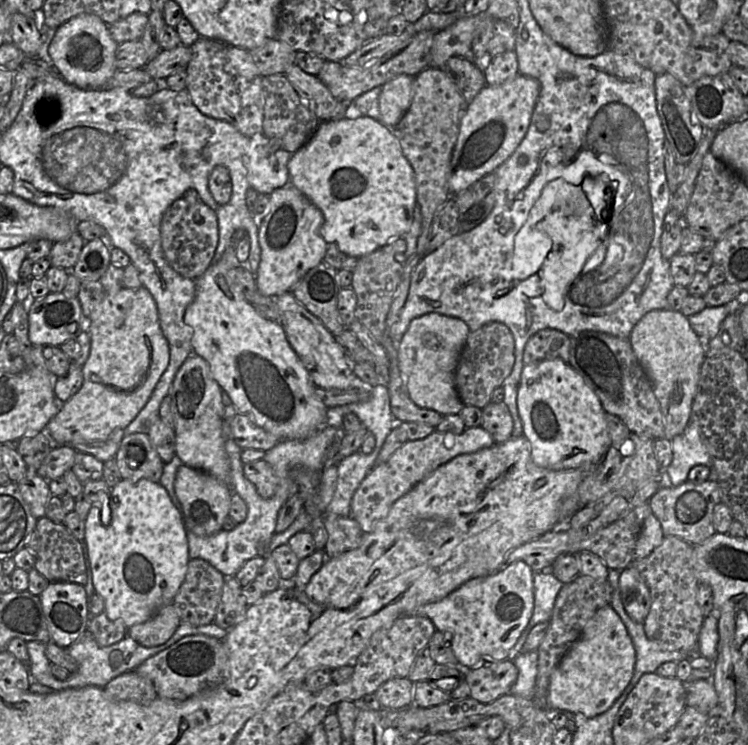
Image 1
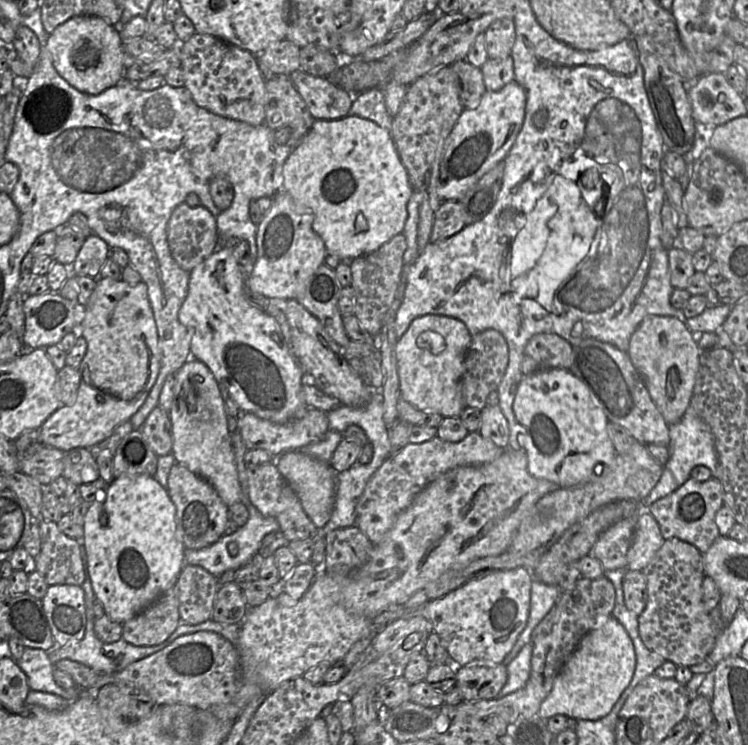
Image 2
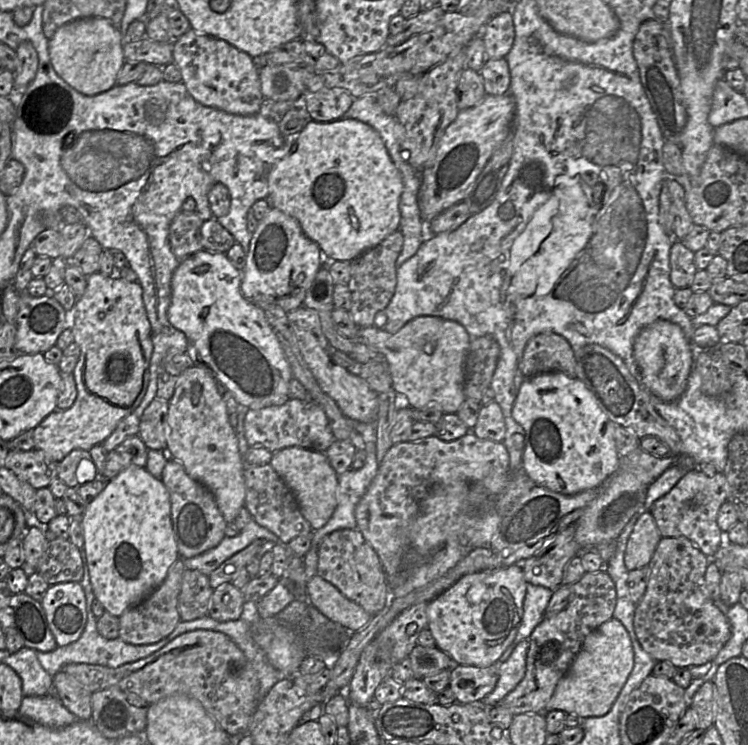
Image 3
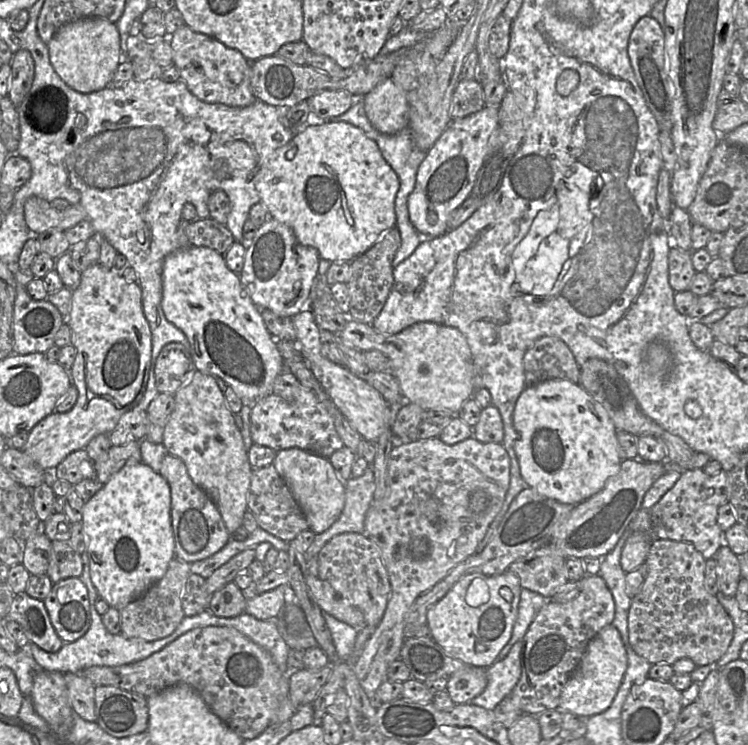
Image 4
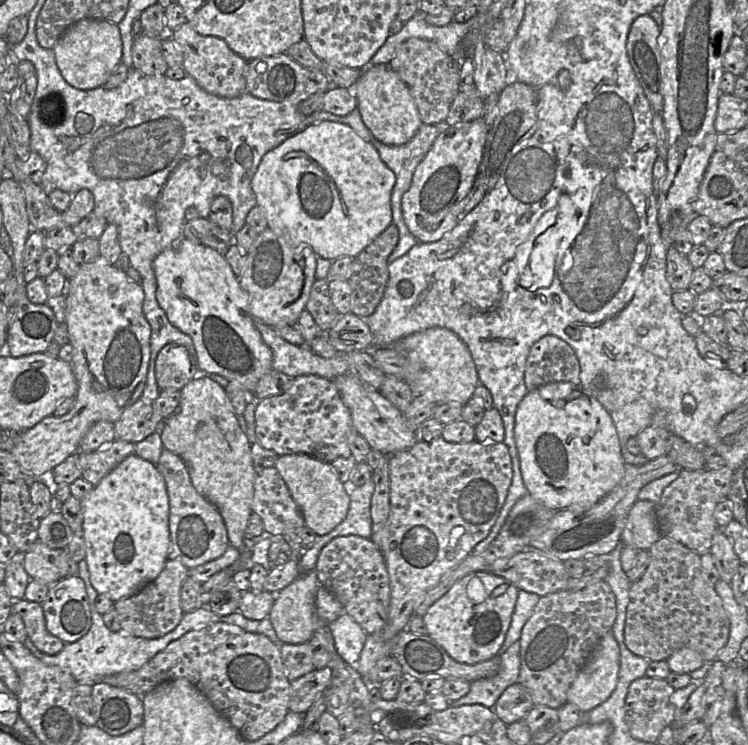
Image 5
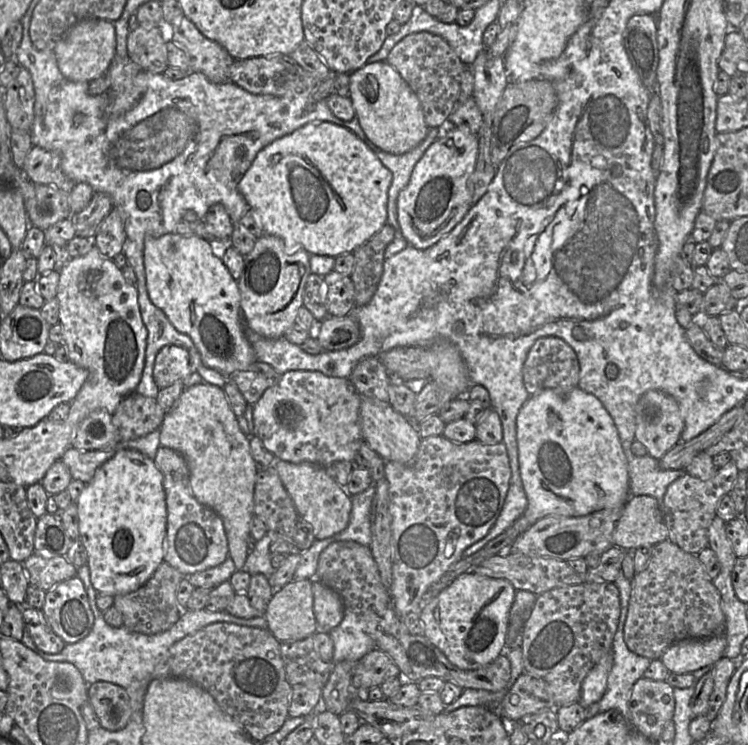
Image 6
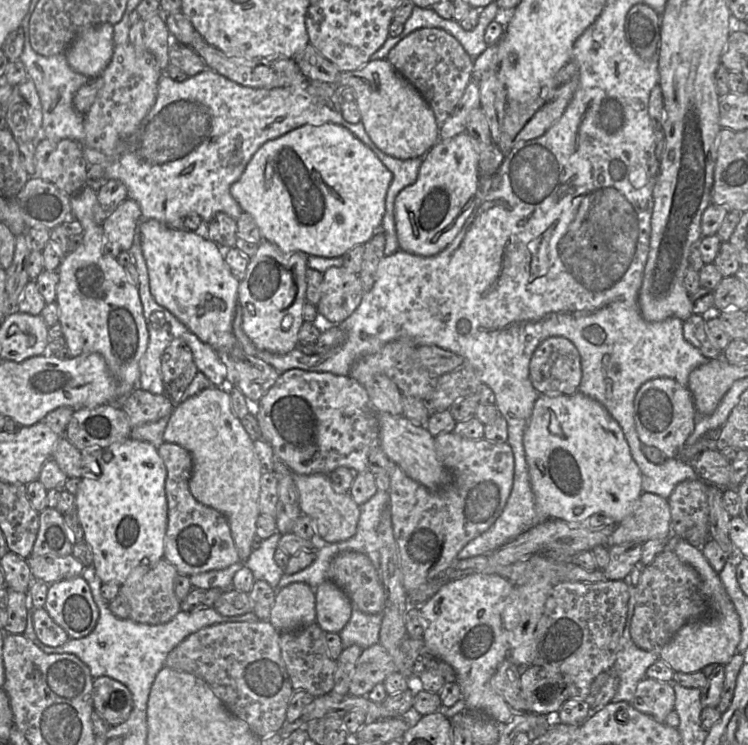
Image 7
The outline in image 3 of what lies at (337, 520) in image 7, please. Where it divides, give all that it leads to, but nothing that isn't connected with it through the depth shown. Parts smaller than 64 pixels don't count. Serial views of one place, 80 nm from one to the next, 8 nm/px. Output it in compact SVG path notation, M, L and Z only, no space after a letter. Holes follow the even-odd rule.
M287 447L273 453L270 465L293 492L304 518L313 530L322 528L337 506L338 478L324 452Z

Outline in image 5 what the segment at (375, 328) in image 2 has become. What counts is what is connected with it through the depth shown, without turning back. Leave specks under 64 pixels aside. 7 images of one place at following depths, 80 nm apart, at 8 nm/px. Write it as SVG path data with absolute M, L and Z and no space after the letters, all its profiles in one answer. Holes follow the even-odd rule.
M391 224L353 259L353 271L349 278L352 290L351 312L362 319L375 311L384 295L389 279L388 258L397 246L398 240L399 230Z

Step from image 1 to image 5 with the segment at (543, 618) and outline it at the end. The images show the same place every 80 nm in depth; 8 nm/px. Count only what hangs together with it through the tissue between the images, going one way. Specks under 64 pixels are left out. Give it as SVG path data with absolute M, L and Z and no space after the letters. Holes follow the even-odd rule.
M519 590L509 629L497 655L501 656L513 643L520 640L522 629L533 614L540 598L535 593Z

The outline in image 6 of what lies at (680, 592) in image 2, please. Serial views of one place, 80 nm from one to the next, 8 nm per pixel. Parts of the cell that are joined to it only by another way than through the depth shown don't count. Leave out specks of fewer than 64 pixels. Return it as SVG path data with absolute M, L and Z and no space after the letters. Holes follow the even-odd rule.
M667 539L652 548L646 569L631 581L624 641L633 653L658 660L678 641L725 635L726 618L721 595L697 555L682 550Z

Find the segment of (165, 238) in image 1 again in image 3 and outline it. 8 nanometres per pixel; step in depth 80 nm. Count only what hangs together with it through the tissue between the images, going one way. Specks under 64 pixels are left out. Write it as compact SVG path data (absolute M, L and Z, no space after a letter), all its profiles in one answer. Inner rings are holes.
M180 211L172 220L169 242L173 254L179 261L203 250L200 234L203 222L196 211Z

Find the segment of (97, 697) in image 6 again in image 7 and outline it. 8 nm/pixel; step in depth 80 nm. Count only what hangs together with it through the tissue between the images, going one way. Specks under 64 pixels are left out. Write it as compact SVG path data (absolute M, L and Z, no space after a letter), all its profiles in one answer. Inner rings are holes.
M100 676L93 681L93 707L110 726L116 726L128 719L133 708L132 694L121 682Z

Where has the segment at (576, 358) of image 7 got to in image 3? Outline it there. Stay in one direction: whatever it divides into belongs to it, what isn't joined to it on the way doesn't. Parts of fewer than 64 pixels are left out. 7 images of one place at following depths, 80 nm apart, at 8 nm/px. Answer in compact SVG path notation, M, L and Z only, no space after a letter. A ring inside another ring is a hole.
M542 332L526 344L520 369L525 378L541 373L576 374L576 357L571 344L555 332Z

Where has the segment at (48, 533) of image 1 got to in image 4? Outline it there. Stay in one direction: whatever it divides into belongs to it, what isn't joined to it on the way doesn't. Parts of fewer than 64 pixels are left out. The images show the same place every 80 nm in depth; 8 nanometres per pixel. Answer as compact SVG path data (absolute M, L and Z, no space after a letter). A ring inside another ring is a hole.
M52 541L51 555L46 575L53 584L81 576L83 571L82 558L69 542Z

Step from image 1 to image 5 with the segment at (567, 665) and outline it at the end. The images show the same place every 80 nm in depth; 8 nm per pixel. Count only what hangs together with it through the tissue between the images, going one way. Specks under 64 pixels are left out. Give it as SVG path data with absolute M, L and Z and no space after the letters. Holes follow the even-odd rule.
M611 632L605 634L567 691L567 702L590 712L613 693L620 667L619 645Z

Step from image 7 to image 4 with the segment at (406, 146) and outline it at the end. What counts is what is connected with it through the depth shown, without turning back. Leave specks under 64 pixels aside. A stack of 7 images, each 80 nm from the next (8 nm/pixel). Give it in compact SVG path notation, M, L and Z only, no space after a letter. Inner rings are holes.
M388 78L361 97L372 126L383 134L393 135L409 124L409 108L403 91Z

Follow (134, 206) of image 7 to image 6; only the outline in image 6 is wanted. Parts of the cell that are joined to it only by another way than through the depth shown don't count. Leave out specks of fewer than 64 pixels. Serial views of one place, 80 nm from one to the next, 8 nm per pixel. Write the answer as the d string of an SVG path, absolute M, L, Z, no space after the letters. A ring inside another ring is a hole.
M114 209L101 224L94 245L99 251L110 259L122 252L126 239L125 225L117 209Z

